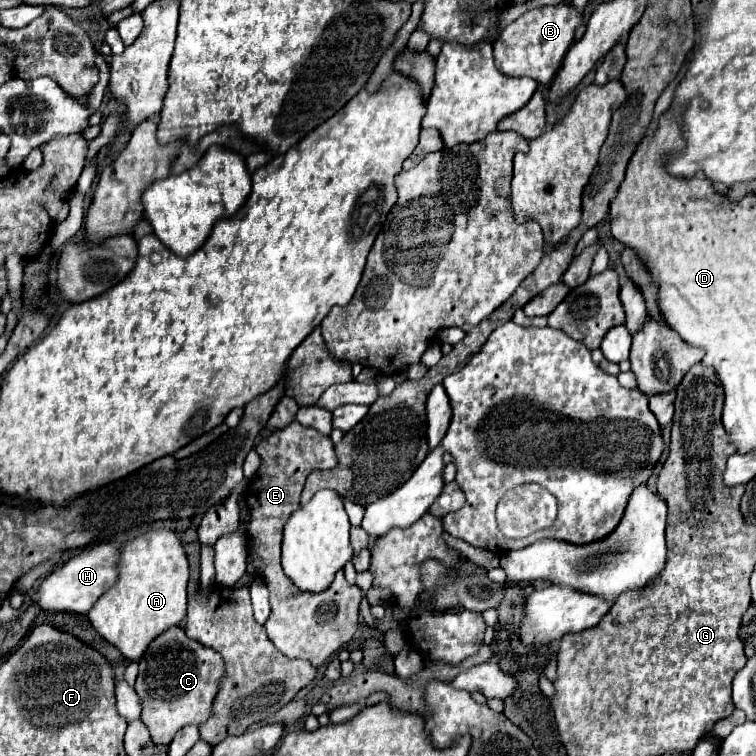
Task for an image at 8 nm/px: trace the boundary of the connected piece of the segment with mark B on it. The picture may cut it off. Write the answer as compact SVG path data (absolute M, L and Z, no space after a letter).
M571 4L543 6L525 12L521 18L503 28L499 40L493 44L495 64L507 76L529 76L545 88L557 74L569 46L573 44L575 30L581 22L579 12Z

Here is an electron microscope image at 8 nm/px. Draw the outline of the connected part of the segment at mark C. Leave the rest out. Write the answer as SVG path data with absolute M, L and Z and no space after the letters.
M173 626L155 638L139 660L139 676L135 682L135 692L143 704L141 720L149 728L151 740L155 744L171 744L173 736L183 726L207 722L223 676L225 662L221 654L187 638L181 626Z

